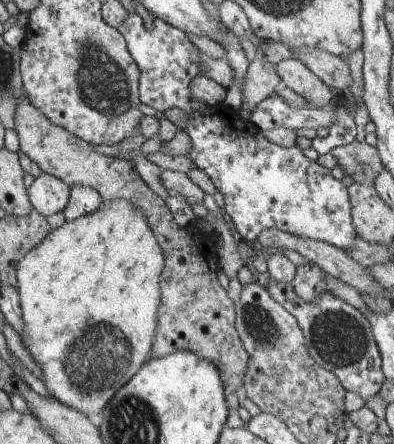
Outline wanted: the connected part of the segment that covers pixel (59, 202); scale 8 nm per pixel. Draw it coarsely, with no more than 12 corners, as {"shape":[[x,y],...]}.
{"shape":[[42,173],[28,190],[45,217],[63,212],[71,187]]}

